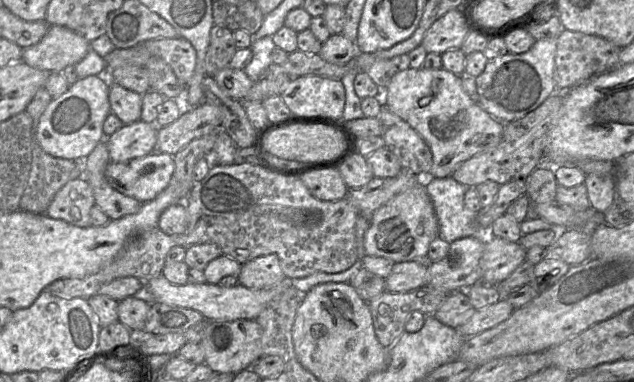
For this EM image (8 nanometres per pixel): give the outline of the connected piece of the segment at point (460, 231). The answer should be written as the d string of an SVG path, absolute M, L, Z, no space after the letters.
M452 176L445 178L422 177L432 201L438 223L439 236L448 243L470 236L479 236L476 215L464 204L465 185Z

